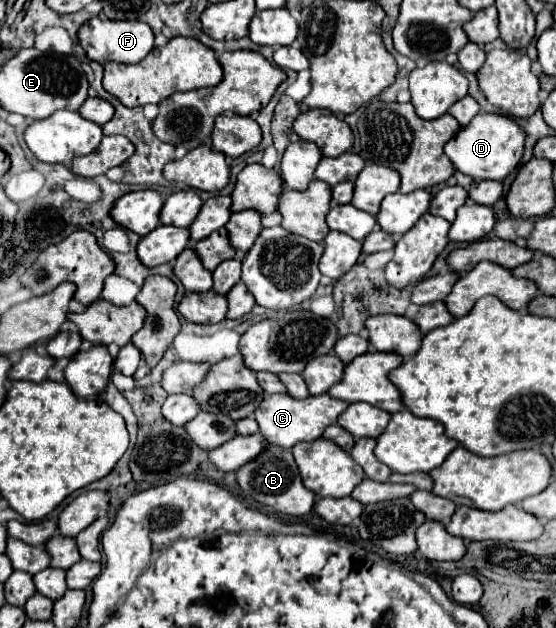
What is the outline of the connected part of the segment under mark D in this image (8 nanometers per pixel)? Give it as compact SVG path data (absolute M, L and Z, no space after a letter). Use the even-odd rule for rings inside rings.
M479 113L477 117L473 117L469 125L461 127L453 139L449 139L449 143L445 145L445 155L451 159L457 171L473 177L475 181L481 179L503 181L519 165L523 155L523 143L525 133L511 117Z

